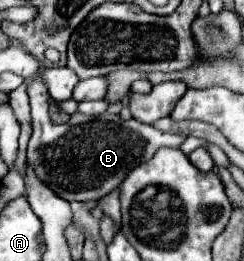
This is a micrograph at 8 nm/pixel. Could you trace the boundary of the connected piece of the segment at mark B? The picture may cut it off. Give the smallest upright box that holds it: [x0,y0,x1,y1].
[27,80,187,202]

